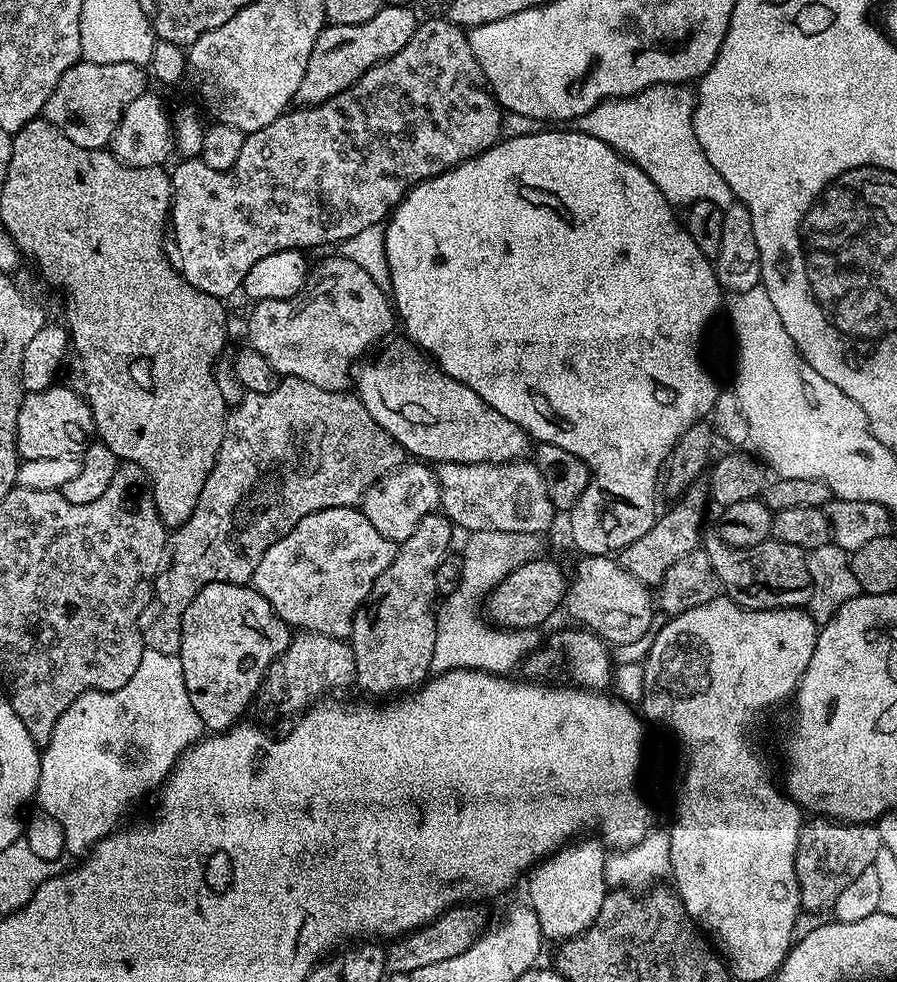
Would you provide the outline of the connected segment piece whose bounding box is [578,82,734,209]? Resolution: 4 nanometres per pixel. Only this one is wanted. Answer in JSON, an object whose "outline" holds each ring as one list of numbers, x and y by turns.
{"outline":[[661,82,652,88,641,88,633,96,622,96,619,100,604,100,594,110,590,110,578,121,579,131,590,134,594,138,602,138,615,152,637,164,643,172,662,190,668,203,673,206,687,206,705,200,714,202,719,208,729,208,734,203,730,186,726,186,726,178,710,166,710,158,698,146,698,138,694,134,694,110,696,109,696,94,691,87,679,82]]}

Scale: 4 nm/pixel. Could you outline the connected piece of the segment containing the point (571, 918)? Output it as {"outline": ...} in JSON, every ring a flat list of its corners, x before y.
{"outline":[[596,838,584,839,565,844,527,873,526,904,538,918,540,935,545,941,563,942,583,934,598,918,598,910,602,910,602,902,609,894,610,887,604,877,605,845]]}

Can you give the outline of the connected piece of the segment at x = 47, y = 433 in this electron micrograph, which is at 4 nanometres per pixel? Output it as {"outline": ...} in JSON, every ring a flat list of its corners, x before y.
{"outline":[[53,386,25,395,18,410,16,450,21,461,34,458,62,458,66,454,80,456,93,443,96,427,87,399,72,388]]}

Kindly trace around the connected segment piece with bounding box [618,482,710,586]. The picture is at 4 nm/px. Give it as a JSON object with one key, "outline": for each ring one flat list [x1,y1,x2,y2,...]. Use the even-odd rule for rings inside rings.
{"outline":[[697,482,687,488,683,496,673,504,676,505,669,512,661,511,657,515,654,526,650,526,650,530,646,530,646,534,642,534,642,538,638,538,638,542,630,542,630,546,619,549,620,565,631,576,638,578,638,582,658,586,662,582,666,570,670,570,670,566,674,566,674,562,678,562,678,558,695,552,701,547,702,531,700,532,700,527,704,524,704,507,709,507,710,504,707,487,703,483]]}

